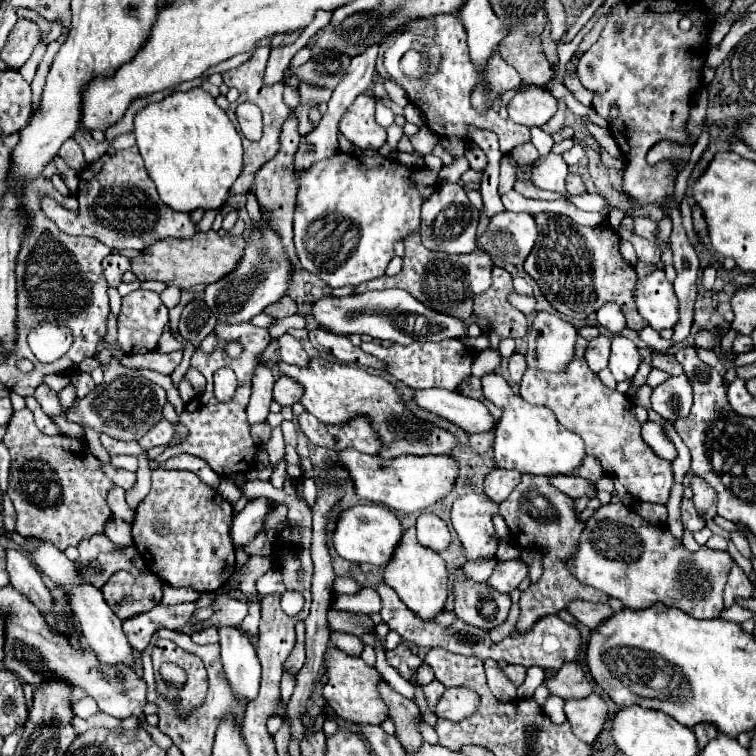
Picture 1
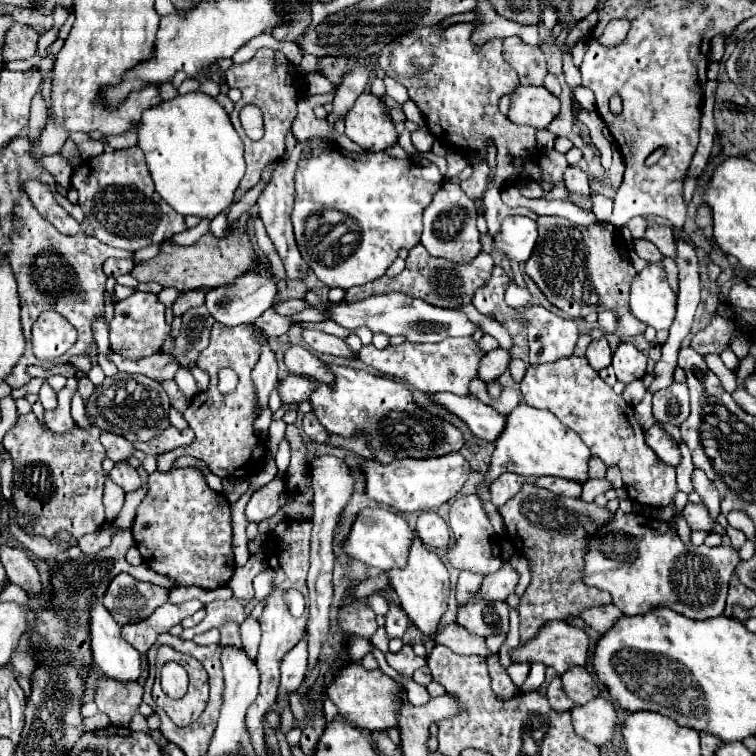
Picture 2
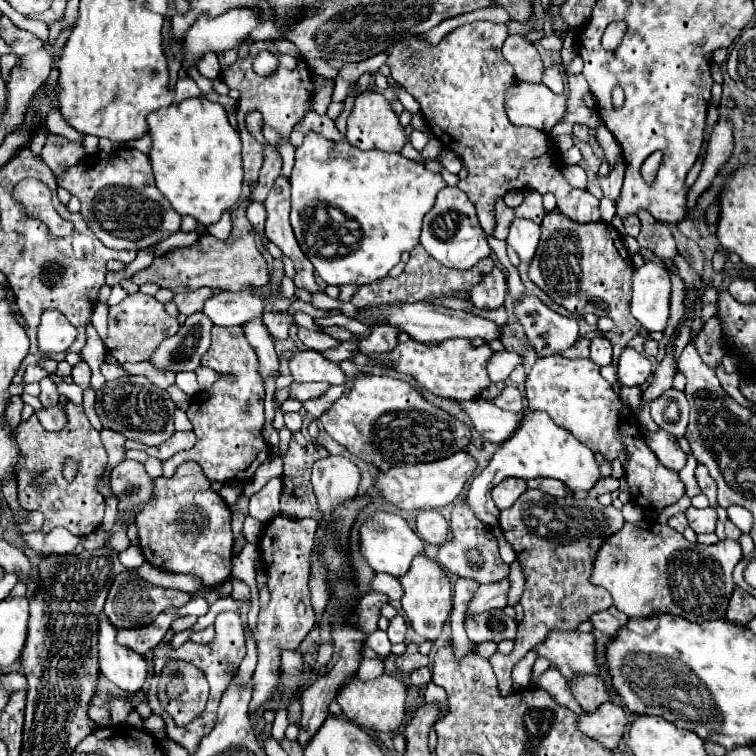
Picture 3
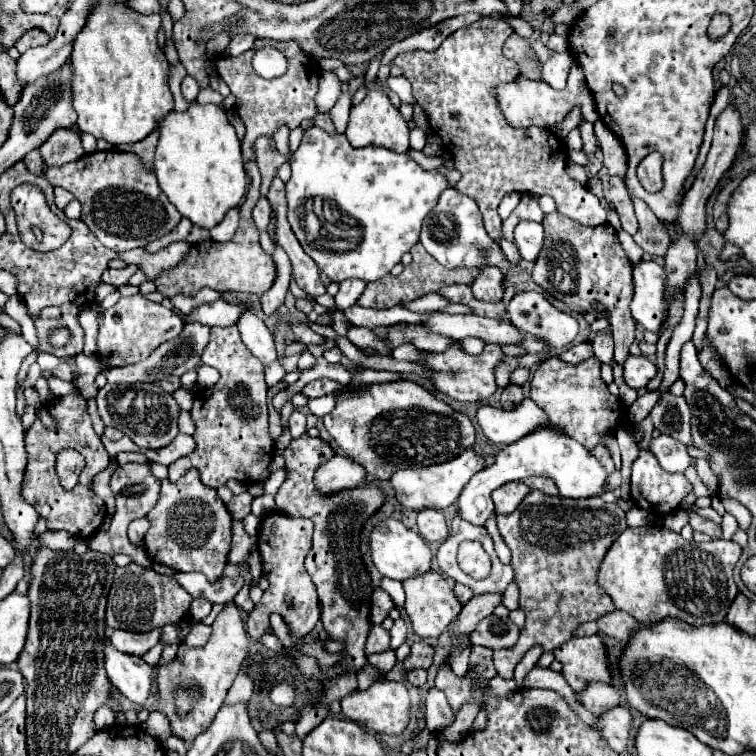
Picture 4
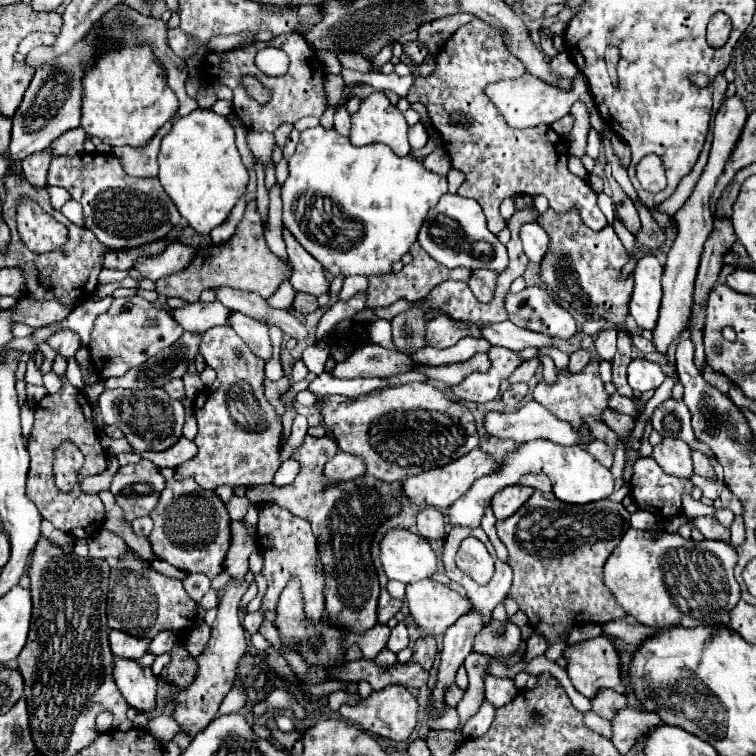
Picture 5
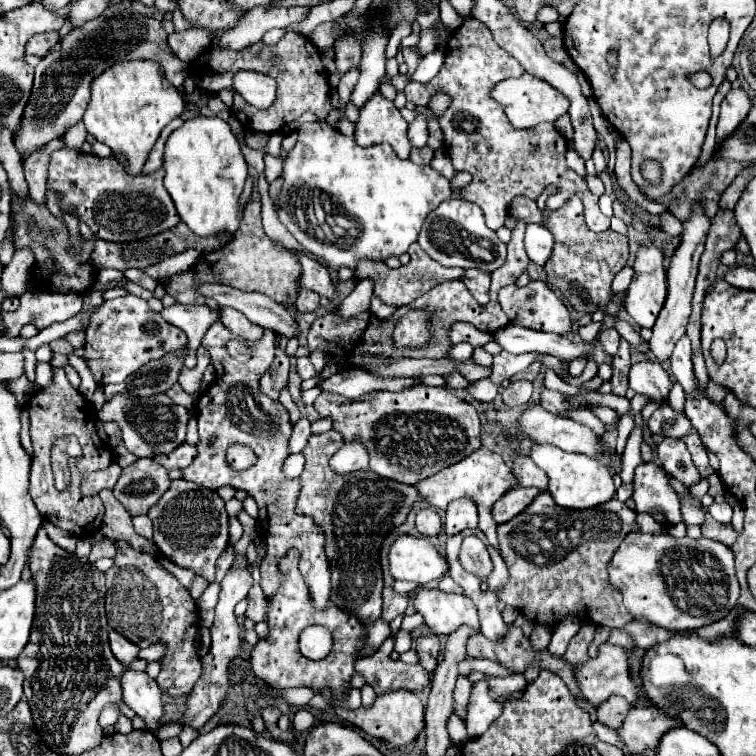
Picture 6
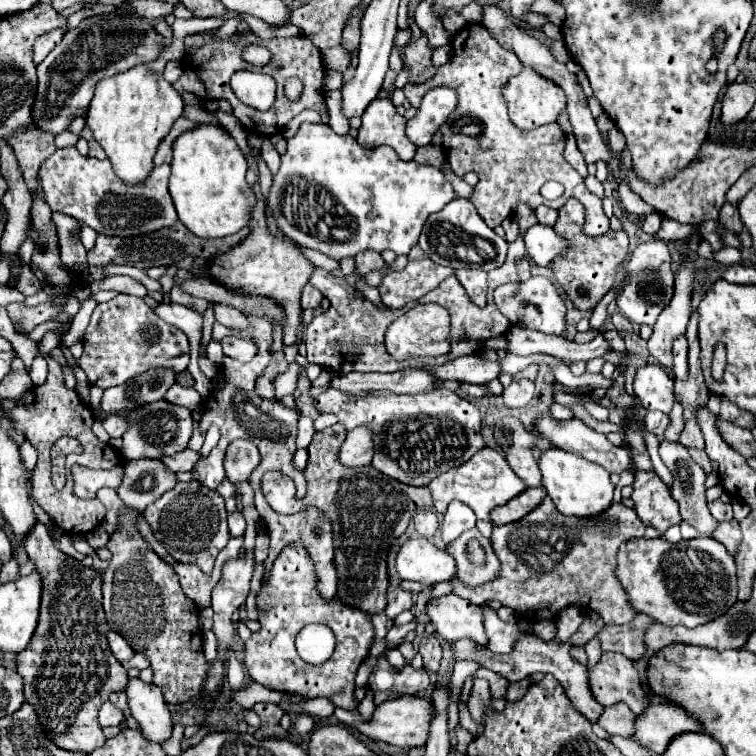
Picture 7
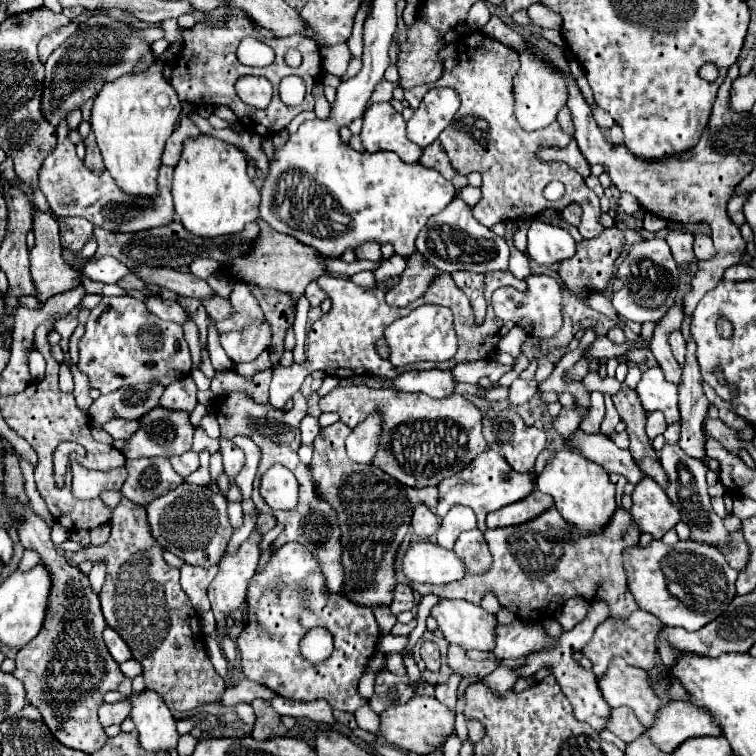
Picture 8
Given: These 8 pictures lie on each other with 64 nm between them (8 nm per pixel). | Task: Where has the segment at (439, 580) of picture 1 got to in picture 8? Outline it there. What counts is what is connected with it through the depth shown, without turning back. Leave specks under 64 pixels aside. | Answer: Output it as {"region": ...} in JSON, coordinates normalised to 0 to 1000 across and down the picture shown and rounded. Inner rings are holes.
{"region":[[[585,791],[569,810],[579,823],[579,833],[593,849],[608,852],[616,860],[643,860],[653,857],[653,828],[656,815],[646,812],[638,802],[614,794]]]}

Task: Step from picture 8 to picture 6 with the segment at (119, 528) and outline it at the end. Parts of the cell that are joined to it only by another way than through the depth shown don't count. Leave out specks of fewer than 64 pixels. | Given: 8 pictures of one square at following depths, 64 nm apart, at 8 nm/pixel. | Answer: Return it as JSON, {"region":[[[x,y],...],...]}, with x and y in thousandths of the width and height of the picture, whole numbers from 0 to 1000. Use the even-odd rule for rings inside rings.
{"region":[[[156,717],[153,746],[140,757],[140,778],[143,825],[183,854],[196,854],[209,847],[222,852],[206,902],[228,921],[246,921],[267,889],[265,870],[257,860],[262,804],[249,780],[225,757],[212,751],[201,735],[180,730],[167,717]]]}

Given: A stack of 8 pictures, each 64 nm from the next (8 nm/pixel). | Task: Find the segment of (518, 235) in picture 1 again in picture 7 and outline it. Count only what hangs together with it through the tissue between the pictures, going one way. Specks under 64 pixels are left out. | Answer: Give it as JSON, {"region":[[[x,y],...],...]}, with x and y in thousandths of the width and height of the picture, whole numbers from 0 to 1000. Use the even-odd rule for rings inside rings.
{"region":[[[706,296],[693,310],[698,341],[712,352],[725,352],[733,339],[743,336],[749,328],[749,317],[738,312],[728,299]]]}

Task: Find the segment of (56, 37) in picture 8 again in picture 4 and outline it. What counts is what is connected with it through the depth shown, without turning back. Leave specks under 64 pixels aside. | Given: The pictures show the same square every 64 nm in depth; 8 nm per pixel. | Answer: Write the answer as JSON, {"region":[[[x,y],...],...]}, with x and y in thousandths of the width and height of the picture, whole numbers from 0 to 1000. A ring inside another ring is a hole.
{"region":[[[42,40],[42,42],[32,42],[32,48],[26,48],[26,53],[21,53],[21,63],[26,71],[32,71],[37,63],[48,63],[48,61],[58,61],[63,58],[66,50],[61,42],[56,40]]]}

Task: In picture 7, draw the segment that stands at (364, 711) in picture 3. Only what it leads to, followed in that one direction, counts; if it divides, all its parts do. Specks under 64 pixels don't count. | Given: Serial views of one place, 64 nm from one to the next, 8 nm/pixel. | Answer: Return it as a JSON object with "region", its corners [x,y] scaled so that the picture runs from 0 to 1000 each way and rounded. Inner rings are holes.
{"region":[[[537,918],[537,921],[526,921],[521,926],[511,926],[511,929],[500,931],[489,952],[481,952],[474,939],[455,939],[455,937],[444,937],[442,947],[450,955],[455,955],[458,960],[471,963],[474,968],[484,971],[492,979],[505,979],[505,981],[526,987],[526,989],[545,989],[545,987],[558,987],[563,981],[571,939],[574,937],[571,937],[569,926]]]}

